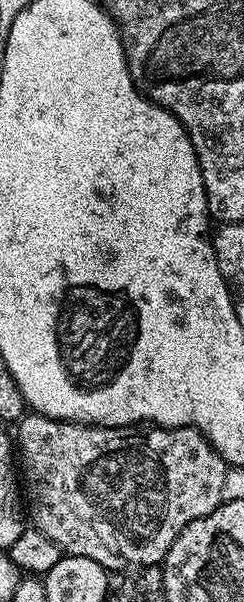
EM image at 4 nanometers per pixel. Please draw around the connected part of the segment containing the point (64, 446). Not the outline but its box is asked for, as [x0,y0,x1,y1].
[16,411,228,570]

